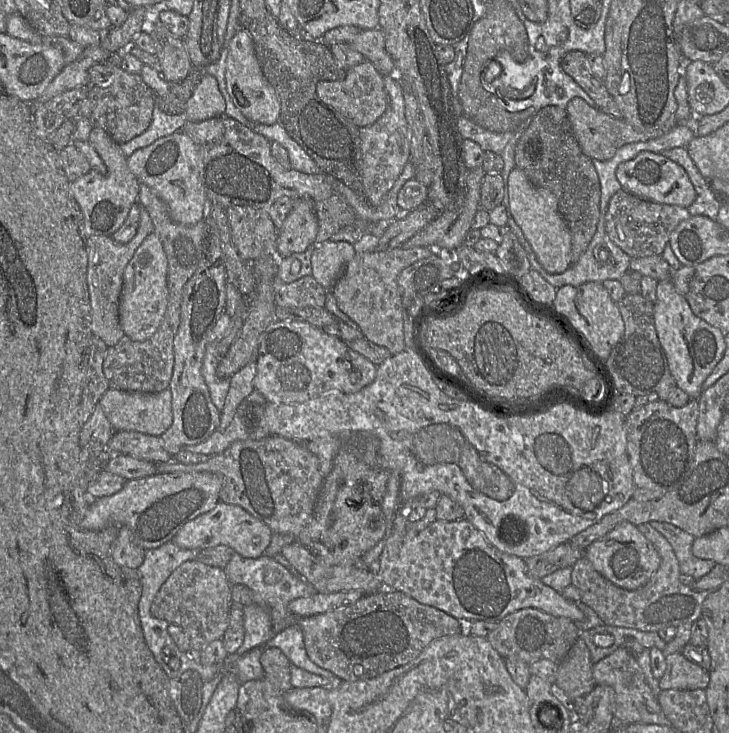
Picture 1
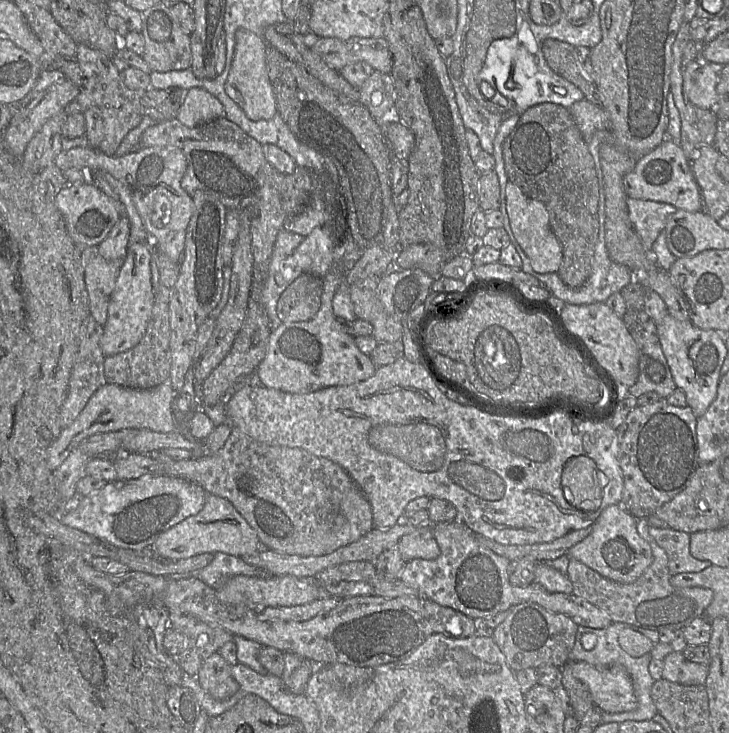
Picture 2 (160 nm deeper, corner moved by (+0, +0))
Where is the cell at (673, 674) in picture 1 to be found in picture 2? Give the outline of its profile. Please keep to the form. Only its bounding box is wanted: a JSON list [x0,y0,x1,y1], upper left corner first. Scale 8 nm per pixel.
[662,651,709,685]

